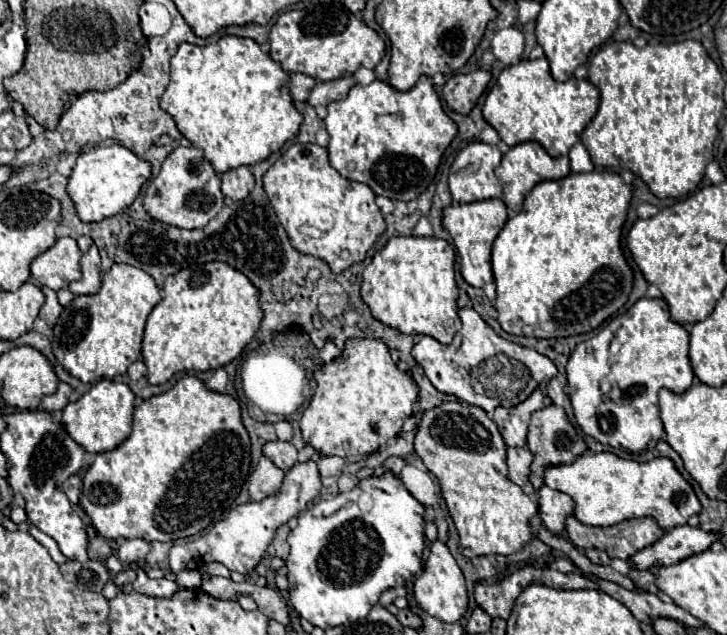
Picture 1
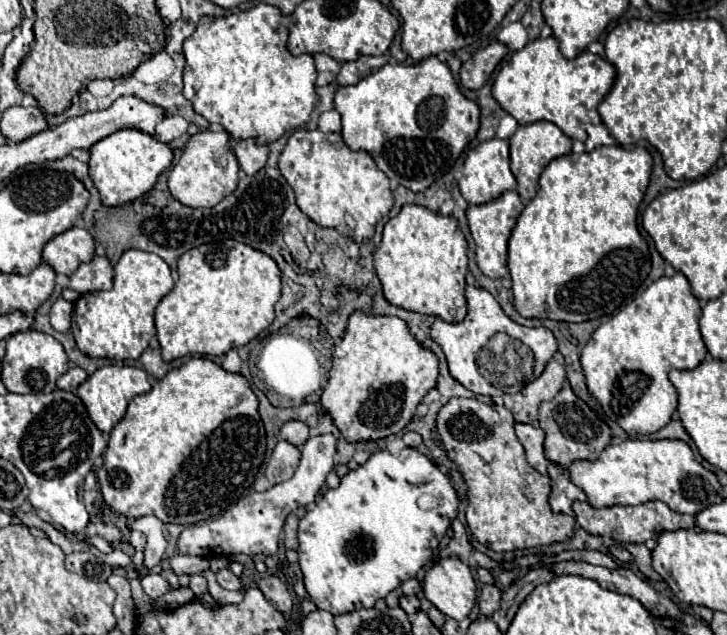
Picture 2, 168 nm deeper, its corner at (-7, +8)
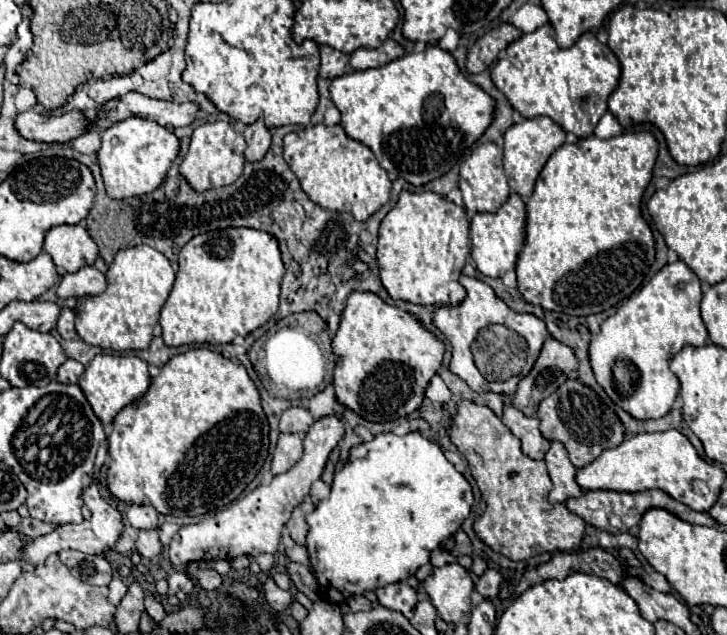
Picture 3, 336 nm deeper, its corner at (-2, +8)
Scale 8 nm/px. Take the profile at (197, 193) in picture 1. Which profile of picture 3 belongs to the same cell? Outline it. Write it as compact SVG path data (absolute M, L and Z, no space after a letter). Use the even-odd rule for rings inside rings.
M215 121L215 123L199 125L191 135L191 145L189 145L189 151L183 159L183 163L179 165L179 173L199 193L231 185L237 181L237 177L243 171L243 165L245 165L243 151L245 151L243 135L239 131L235 131L235 127L231 123ZM229 131L231 131L231 135L229 135Z

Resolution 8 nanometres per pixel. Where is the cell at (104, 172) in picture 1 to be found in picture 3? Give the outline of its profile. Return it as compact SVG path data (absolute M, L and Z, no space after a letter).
M139 117L115 123L113 127L103 131L101 149L97 151L107 195L111 199L129 199L135 195L155 191L165 179L165 171L169 171L177 153L179 153L179 139L167 127L161 127L153 121Z

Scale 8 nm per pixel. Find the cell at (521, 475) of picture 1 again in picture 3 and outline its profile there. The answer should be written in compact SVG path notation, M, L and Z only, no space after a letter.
M507 407L503 413L503 423L513 431L515 437L523 443L523 453L535 461L545 459L545 453L549 451L551 443L541 435L539 431L539 419L525 417L515 407Z

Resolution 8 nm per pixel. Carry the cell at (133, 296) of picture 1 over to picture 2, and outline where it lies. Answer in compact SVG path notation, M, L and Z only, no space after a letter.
M140 249L126 251L114 265L114 287L110 291L86 293L74 303L72 333L78 349L88 357L138 359L156 333L154 309L172 287L174 279L162 257Z

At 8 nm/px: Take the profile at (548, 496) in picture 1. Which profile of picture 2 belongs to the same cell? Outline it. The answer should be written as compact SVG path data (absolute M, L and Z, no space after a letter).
M558 463L548 465L548 475L552 479L552 493L550 493L552 511L572 515L572 501L586 501L586 493L570 481L568 469L558 467Z

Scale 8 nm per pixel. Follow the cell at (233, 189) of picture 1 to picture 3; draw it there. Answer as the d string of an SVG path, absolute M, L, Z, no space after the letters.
M257 119L257 123L251 123L251 125L245 127L243 137L245 137L245 143L247 143L245 159L249 163L261 161L265 157L269 145L271 145L271 133L269 133L269 129L261 123L261 119Z

